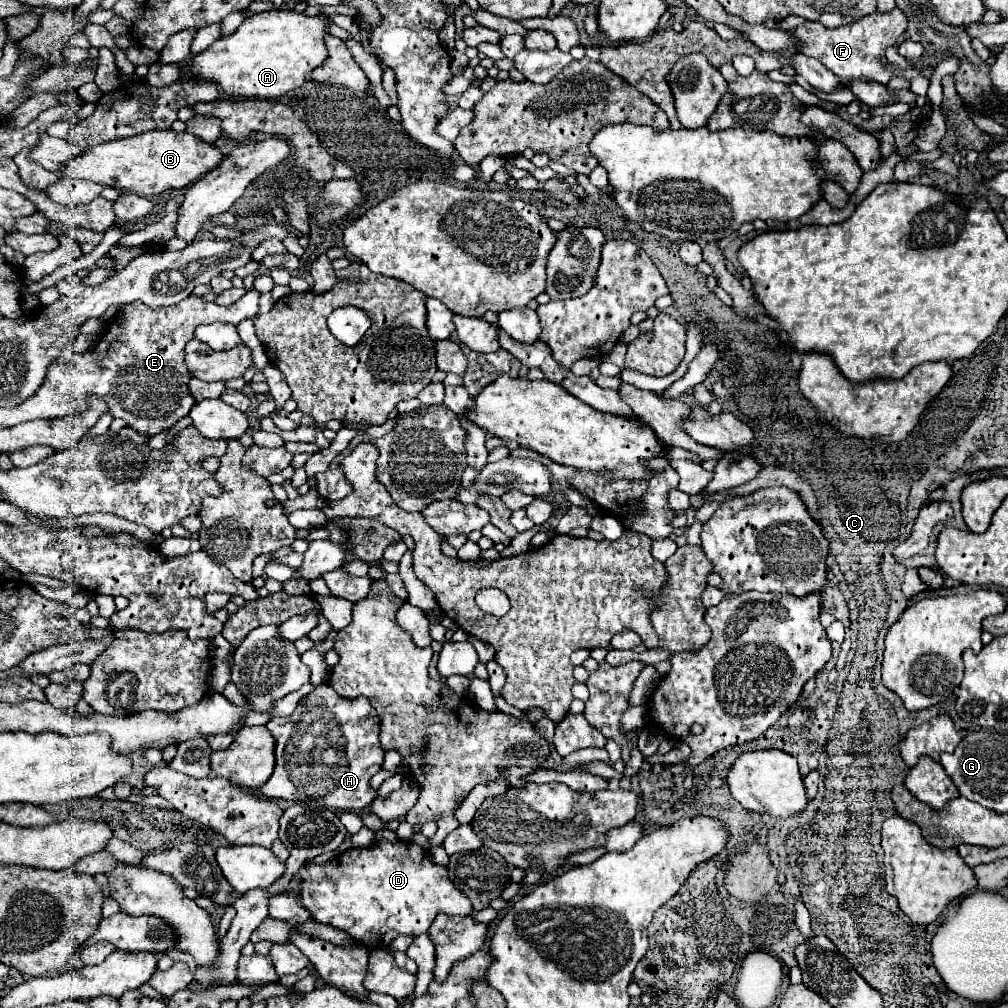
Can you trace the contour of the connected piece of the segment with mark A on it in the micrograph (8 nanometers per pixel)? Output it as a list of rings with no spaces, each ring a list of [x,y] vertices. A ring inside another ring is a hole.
[[[292,9],[258,13],[246,19],[236,33],[214,41],[206,51],[196,55],[188,71],[214,81],[236,99],[278,99],[302,87],[310,73],[328,59],[324,37],[330,23],[326,15],[308,17]]]

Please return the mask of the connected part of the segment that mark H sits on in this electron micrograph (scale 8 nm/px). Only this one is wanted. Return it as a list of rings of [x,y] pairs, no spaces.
[[[318,685],[308,697],[304,697],[292,715],[272,717],[266,723],[276,739],[276,769],[272,777],[260,787],[262,795],[268,799],[286,799],[302,805],[320,805],[328,809],[356,811],[370,805],[378,791],[372,789],[370,779],[382,769],[384,749],[380,745],[380,719],[372,709],[370,701],[364,697],[346,699],[340,697],[330,685]]]

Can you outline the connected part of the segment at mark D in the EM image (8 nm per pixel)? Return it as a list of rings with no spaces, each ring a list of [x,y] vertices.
[[[384,839],[364,849],[352,847],[340,853],[336,859],[322,863],[322,865],[306,863],[292,877],[284,893],[294,893],[300,899],[300,905],[310,913],[314,921],[342,929],[360,945],[368,945],[370,949],[386,949],[398,935],[426,933],[438,913],[472,915],[474,911],[468,897],[464,897],[464,893],[460,893],[448,879],[446,867],[434,863],[430,859],[430,853],[412,841],[386,841]]]

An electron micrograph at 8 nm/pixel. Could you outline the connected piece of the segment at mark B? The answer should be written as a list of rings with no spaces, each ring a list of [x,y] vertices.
[[[146,131],[140,135],[104,141],[94,145],[76,157],[72,157],[60,171],[62,179],[88,179],[98,185],[110,185],[120,191],[136,193],[142,197],[158,195],[170,189],[190,187],[194,181],[210,173],[222,161],[222,153],[214,145],[204,145],[204,141],[184,133],[168,131]]]

